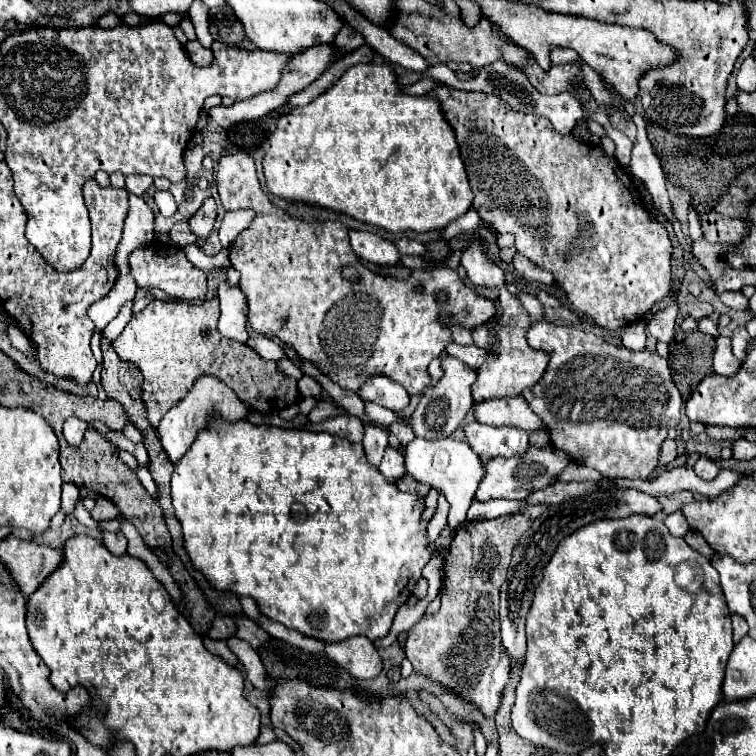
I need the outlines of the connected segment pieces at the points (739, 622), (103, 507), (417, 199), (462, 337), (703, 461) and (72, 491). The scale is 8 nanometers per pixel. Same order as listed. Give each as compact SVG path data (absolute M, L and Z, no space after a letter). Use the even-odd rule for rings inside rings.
M730 614L730 616L732 616L732 628L734 628L734 642L740 642L748 634L748 624L738 614Z
M98 498L96 506L92 510L92 518L94 520L110 520L110 518L118 518L118 508L114 508L114 504L106 498Z
M356 64L348 68L342 78L332 84L324 94L320 94L316 100L312 100L304 108L294 108L290 114L284 114L276 122L276 130L269 134L267 141L270 147L264 156L264 176L268 190L274 196L286 198L286 200L300 200L308 204L318 204L324 208L332 208L338 212L344 212L356 220L362 220L366 224L384 228L388 232L404 232L404 230L414 230L414 232L430 232L430 230L442 230L446 228L452 220L464 216L472 204L472 192L470 184L466 180L466 168L460 158L460 148L458 142L454 140L454 128L446 124L446 116L438 104L438 100L432 100L430 96L410 96L402 92L402 86L398 84L396 72L388 64Z
M454 326L452 328L452 336L454 336L454 342L460 344L460 346L472 346L474 340L472 340L472 334L466 330L466 328L460 328L460 326Z
M700 456L700 460L698 460L696 466L694 466L694 472L696 472L702 480L714 480L714 478L718 476L720 468L718 468L718 464L716 464L710 456Z
M62 484L62 510L70 514L80 498L80 490L74 484Z

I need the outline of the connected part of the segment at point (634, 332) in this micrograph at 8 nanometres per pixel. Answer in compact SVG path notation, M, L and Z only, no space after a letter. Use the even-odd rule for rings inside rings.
M640 320L636 324L630 324L622 332L622 344L628 346L630 350L644 350L646 348L646 324Z

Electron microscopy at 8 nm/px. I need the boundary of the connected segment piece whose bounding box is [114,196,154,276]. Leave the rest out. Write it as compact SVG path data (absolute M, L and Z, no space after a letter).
M128 196L128 204L130 208L124 224L124 236L114 256L118 276L130 274L130 266L128 266L130 252L134 252L134 248L150 244L154 238L154 214L146 206L146 202L140 196Z

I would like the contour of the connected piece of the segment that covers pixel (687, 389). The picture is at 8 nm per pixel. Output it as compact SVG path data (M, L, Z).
M676 332L670 342L670 370L672 378L686 402L692 396L692 390L698 382L706 378L706 374L714 374L712 356L716 350L716 338L700 332Z

